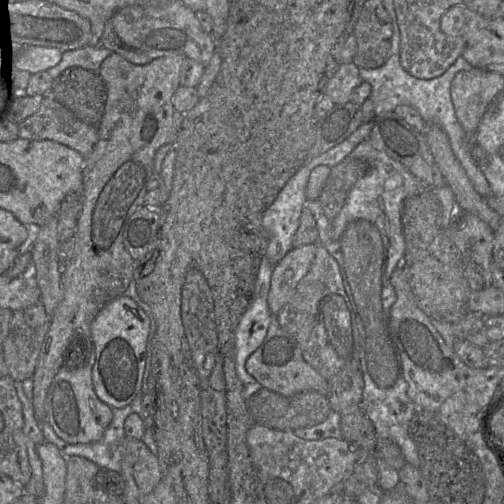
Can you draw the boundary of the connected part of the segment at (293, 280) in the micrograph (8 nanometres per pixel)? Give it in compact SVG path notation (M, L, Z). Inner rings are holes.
M315 245L293 248L273 266L268 306L276 316L293 297L302 278L308 273L315 258Z

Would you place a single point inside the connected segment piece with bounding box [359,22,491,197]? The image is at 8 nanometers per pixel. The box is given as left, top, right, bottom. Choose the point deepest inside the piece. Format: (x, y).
(391, 86)

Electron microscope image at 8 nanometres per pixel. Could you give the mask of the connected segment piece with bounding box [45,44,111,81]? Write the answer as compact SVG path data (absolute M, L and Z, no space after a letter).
M100 44L87 46L62 54L60 62L49 69L45 76L50 80L56 80L63 72L79 68L90 72L97 72L102 61L111 53Z

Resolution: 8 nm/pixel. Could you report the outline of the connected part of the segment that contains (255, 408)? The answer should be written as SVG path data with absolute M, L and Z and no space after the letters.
M263 388L248 399L247 407L255 424L283 431L320 425L328 418L331 411L327 397L318 392L306 392L285 398Z

